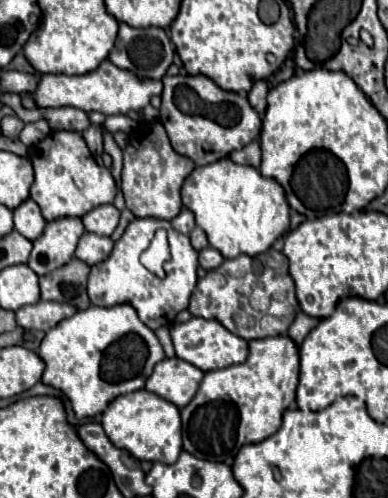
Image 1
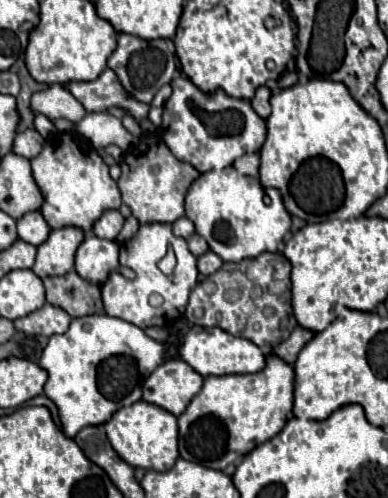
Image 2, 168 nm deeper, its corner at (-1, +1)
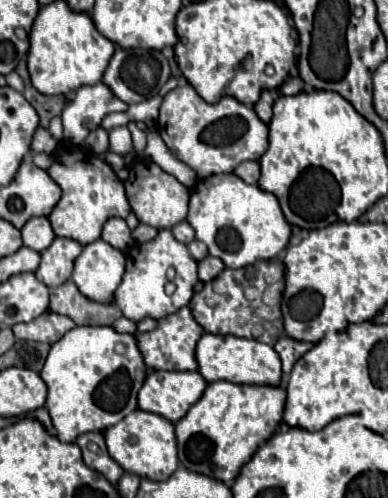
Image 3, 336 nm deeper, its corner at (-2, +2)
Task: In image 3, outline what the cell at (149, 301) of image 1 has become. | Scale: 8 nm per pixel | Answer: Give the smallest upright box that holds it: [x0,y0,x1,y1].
[116,229,198,323]

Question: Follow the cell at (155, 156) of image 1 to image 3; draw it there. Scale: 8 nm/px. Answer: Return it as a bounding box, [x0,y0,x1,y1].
[124,159,190,229]

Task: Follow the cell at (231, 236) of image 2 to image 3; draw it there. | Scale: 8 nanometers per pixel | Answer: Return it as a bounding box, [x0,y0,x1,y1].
[186,173,292,269]

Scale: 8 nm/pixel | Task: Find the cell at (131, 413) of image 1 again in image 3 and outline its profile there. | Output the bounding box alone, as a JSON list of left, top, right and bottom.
[104,409,178,481]

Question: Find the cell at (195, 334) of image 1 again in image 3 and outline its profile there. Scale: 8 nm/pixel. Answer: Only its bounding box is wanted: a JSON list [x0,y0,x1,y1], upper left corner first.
[196,333,282,387]

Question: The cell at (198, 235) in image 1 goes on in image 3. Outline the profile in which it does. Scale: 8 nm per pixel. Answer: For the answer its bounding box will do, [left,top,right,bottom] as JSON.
[188,239,208,261]

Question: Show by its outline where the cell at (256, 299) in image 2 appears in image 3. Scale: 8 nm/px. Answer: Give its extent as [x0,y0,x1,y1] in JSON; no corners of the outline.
[192,259,284,343]

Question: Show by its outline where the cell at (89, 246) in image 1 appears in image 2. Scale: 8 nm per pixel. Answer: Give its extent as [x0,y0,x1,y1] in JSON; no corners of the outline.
[75,234,119,284]

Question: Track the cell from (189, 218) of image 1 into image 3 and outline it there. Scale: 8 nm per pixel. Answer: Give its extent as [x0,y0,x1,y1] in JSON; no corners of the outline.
[172,221,194,245]

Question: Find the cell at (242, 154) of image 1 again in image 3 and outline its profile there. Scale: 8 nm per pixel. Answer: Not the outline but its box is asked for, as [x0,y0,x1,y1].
[234,161,260,185]

